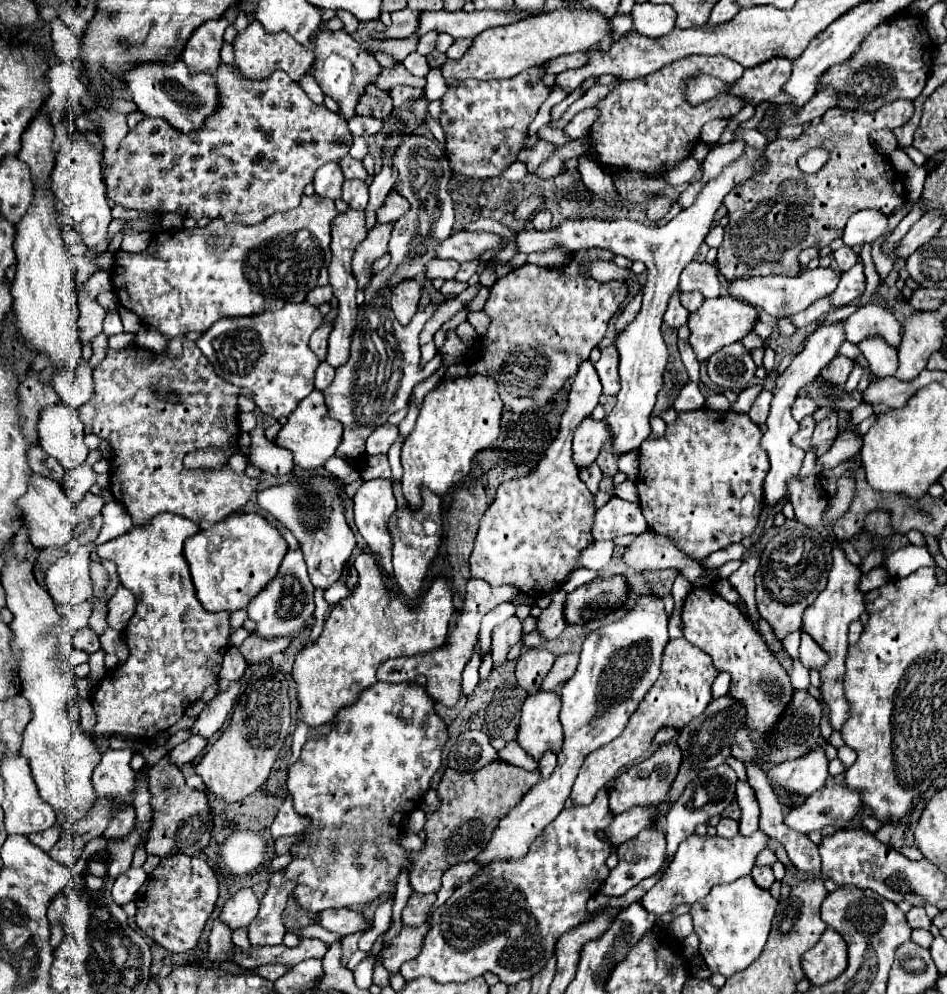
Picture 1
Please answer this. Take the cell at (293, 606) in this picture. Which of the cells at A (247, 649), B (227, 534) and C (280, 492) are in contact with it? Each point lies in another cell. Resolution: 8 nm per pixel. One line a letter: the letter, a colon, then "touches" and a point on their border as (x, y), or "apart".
A: touches (270, 640)
B: touches (270, 581)
C: touches (307, 567)

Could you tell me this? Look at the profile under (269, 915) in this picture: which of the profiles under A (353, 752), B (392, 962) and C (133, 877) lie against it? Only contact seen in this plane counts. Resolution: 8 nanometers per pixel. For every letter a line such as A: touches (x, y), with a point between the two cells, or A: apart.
A: touches (289, 881)
B: apart
C: apart

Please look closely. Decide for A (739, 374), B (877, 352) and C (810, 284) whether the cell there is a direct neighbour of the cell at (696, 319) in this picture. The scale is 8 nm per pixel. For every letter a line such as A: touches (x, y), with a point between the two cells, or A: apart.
A: touches (722, 347)
B: apart
C: touches (739, 299)

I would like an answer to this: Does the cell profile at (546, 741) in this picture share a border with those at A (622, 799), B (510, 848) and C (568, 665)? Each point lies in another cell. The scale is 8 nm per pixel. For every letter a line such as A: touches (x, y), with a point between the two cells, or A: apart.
A: apart
B: touches (560, 722)
C: touches (547, 690)

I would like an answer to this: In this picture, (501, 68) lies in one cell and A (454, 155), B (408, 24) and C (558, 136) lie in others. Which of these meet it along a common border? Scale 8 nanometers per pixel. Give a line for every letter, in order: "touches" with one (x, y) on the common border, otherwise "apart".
A: touches (499, 78)
B: apart
C: apart

